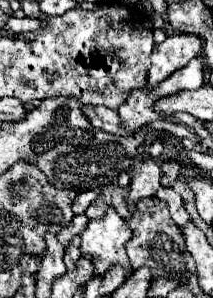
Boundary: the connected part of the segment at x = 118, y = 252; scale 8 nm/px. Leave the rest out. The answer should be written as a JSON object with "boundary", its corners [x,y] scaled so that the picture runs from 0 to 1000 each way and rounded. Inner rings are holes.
{"boundary":[[[512,695],[502,715],[465,735],[418,742],[408,768],[380,789],[380,849],[418,856],[446,889],[455,923],[493,923],[531,889],[568,889],[596,923],[624,916],[587,822],[615,802],[615,768],[559,715]]]}

